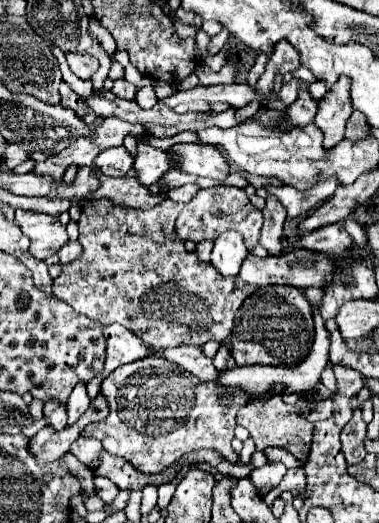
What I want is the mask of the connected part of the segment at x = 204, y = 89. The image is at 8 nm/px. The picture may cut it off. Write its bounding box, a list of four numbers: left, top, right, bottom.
[163,84,255,108]

